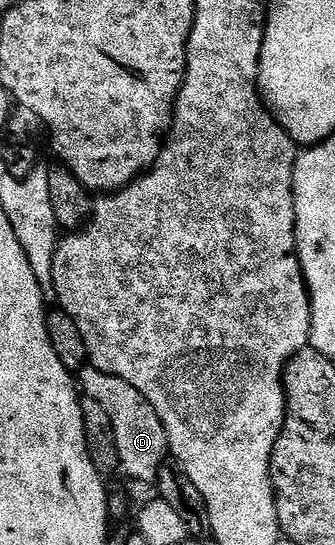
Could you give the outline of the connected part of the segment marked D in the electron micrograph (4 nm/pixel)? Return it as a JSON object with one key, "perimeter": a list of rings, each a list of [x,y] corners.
{"perimeter":[[[90,363],[83,366],[77,374],[77,385],[83,397],[101,403],[101,408],[109,415],[109,423],[113,423],[113,439],[117,439],[117,455],[119,468],[128,473],[135,481],[158,482],[159,473],[165,467],[163,460],[168,460],[167,436],[165,427],[153,411],[149,399],[137,391],[125,379],[117,379],[117,375],[105,375],[105,371],[97,371]]]}

